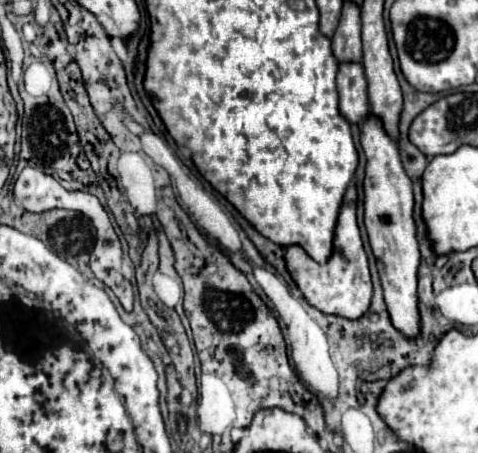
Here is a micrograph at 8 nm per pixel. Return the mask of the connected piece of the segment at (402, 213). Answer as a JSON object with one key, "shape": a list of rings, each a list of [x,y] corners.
{"shape":[[[371,116],[371,120],[361,126],[361,146],[367,156],[367,170],[363,182],[365,228],[369,234],[371,250],[377,258],[377,270],[381,276],[387,312],[391,316],[391,324],[405,338],[415,340],[421,334],[421,314],[417,296],[417,272],[421,266],[421,252],[417,242],[417,224],[413,218],[413,184],[403,170],[397,142],[385,134],[381,122],[375,116]]]}

